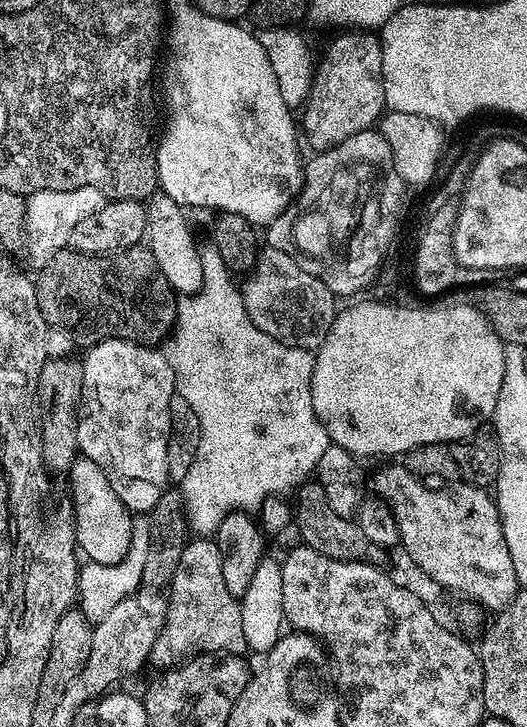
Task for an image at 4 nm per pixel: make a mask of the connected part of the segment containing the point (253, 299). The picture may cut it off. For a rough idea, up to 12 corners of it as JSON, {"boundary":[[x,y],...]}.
{"boundary":[[261,247],[246,310],[286,346],[317,350],[336,293],[290,254]]}

